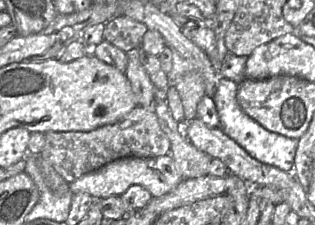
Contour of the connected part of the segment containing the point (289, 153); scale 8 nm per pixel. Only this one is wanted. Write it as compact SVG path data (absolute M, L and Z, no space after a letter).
M221 78L217 84L212 99L219 115L220 128L257 161L282 171L293 172L298 140L271 132L245 114L237 102L237 90L238 83L232 80Z

